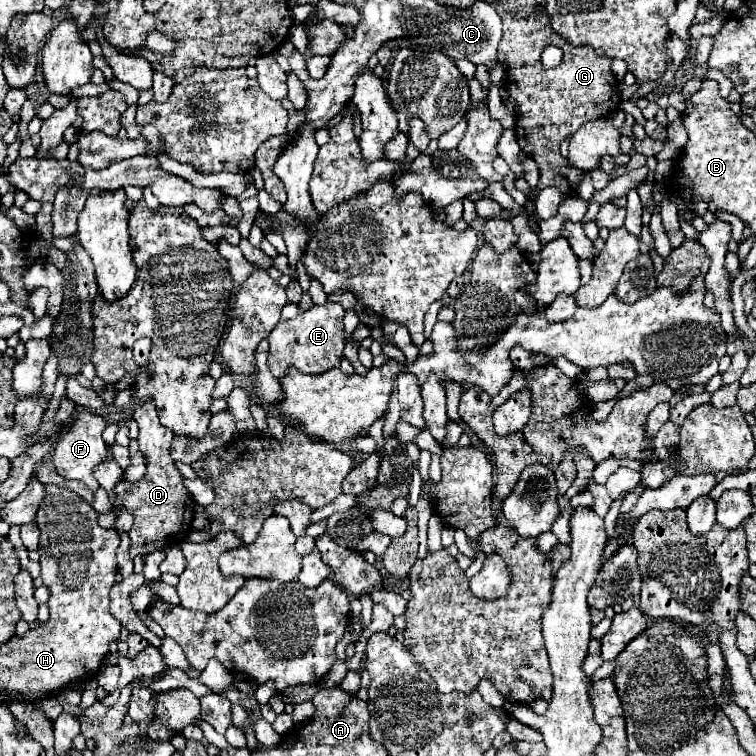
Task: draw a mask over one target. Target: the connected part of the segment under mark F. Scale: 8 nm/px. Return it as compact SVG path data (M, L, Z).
M79 413L73 421L73 425L69 427L67 433L63 433L57 441L57 447L53 451L53 465L57 469L57 473L63 477L63 479L77 479L81 483L85 483L91 491L97 491L99 485L93 477L93 469L97 463L101 463L107 455L107 445L105 441L101 439L101 433L103 429L107 427L107 421L97 415L97 413Z

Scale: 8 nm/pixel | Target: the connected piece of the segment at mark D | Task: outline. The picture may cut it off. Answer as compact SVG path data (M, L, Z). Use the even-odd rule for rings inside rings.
M143 401L139 405L135 405L133 419L139 425L137 443L139 443L139 449L141 449L145 461L147 461L147 473L137 483L120 481L114 488L121 503L127 509L131 509L133 517L135 517L133 529L129 531L129 537L131 537L129 555L131 557L147 555L147 553L153 553L159 549L167 549L173 543L185 541L191 531L191 521L193 521L193 513L195 513L195 501L183 485L185 477L179 473L175 461L171 457L173 433L159 423L153 401ZM149 545L153 545L155 549L149 549Z

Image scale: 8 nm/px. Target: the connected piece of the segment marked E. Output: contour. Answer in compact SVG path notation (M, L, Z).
M327 301L325 305L313 305L309 311L299 313L291 321L279 321L269 333L269 369L281 379L289 365L295 365L303 373L323 373L331 367L339 367L345 349L345 329L343 329L343 307L339 303Z

